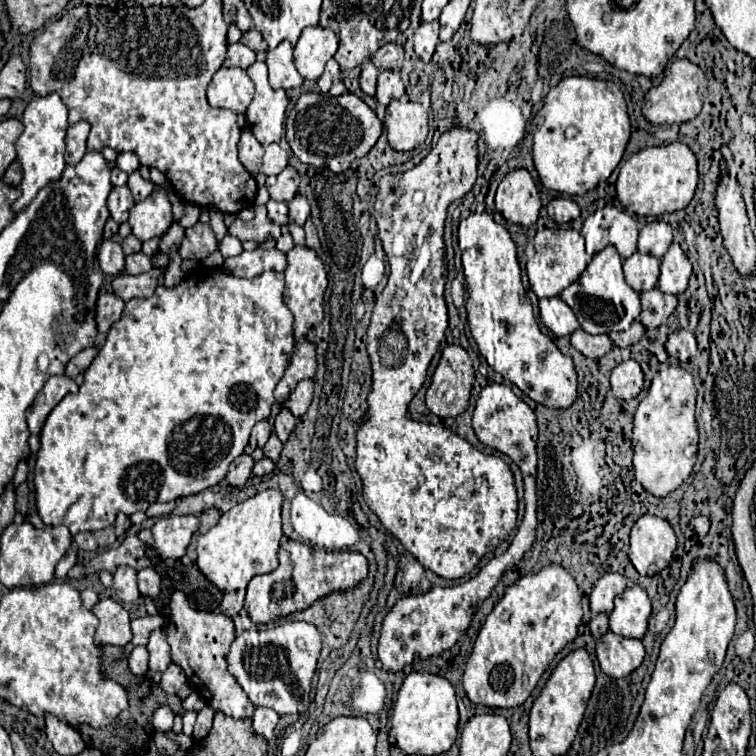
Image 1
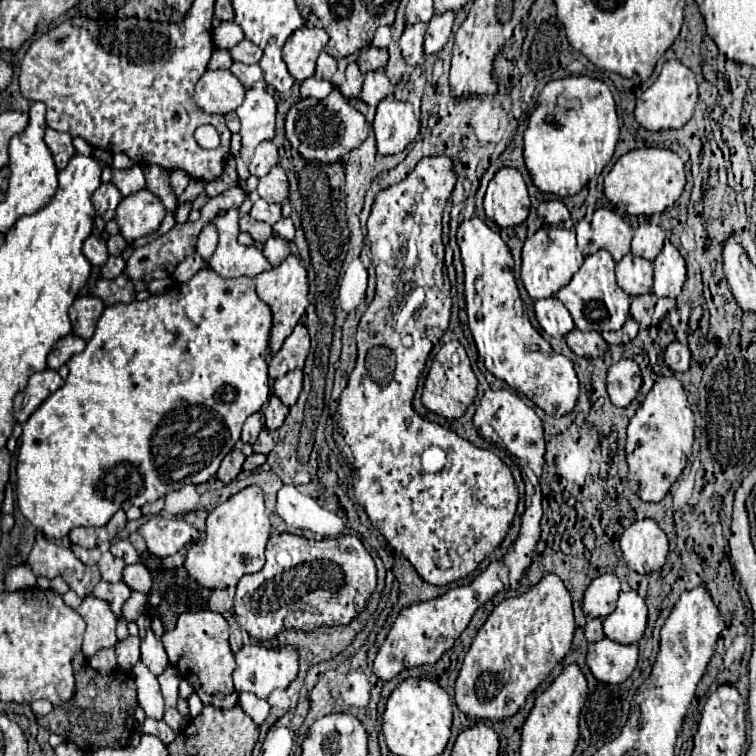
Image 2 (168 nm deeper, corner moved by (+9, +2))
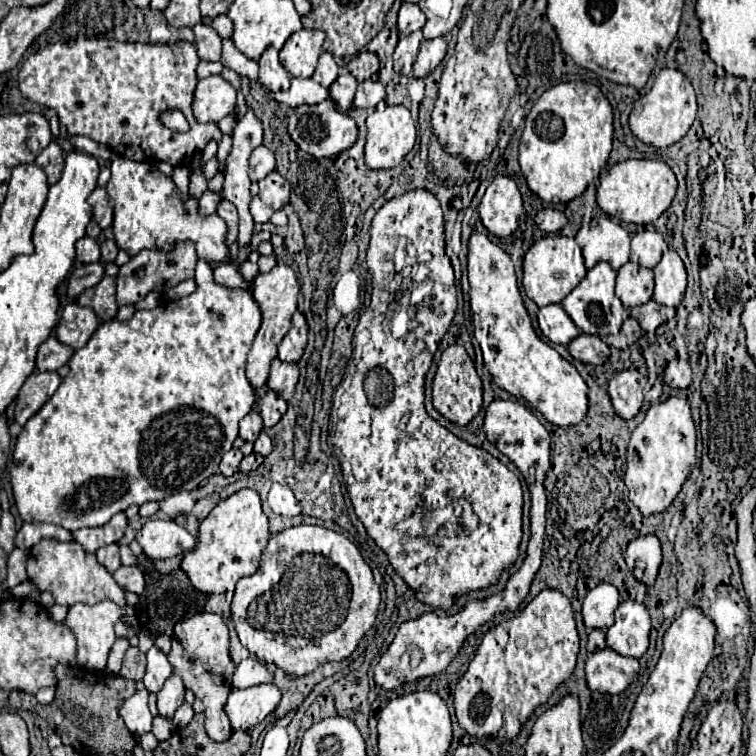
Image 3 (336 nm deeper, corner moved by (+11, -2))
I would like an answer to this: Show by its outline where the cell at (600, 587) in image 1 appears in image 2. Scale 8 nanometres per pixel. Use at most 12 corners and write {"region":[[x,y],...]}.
{"region":[[615,574],[595,578],[583,598],[587,618],[605,618],[621,592]]}

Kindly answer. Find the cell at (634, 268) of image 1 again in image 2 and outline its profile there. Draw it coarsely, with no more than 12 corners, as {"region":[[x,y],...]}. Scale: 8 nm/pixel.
{"region":[[627,254],[617,284],[629,296],[651,292],[653,262]]}

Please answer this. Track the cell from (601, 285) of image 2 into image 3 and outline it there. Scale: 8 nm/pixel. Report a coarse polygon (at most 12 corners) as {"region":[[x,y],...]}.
{"region":[[597,262],[561,306],[581,332],[617,334],[615,270]]}

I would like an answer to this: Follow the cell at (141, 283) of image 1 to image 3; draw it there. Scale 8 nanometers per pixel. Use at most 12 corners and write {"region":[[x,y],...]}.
{"region":[[105,276],[77,302],[99,320],[117,314],[115,278]]}

